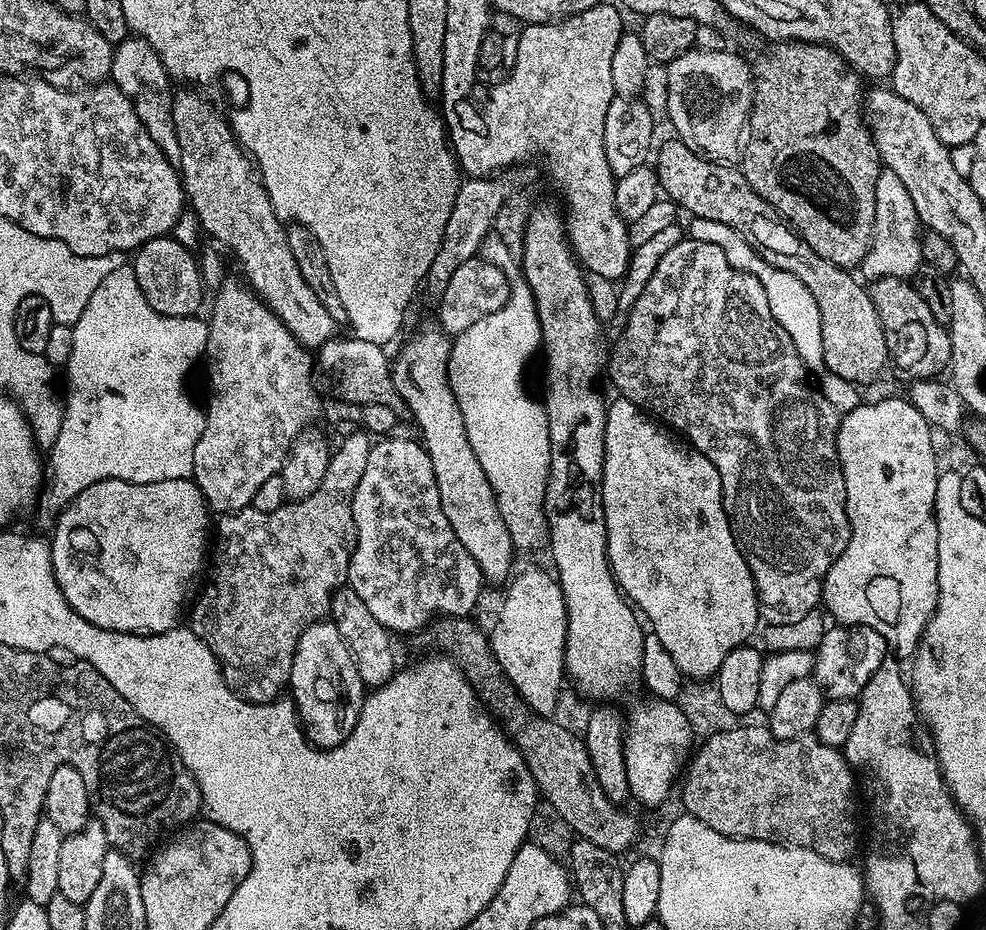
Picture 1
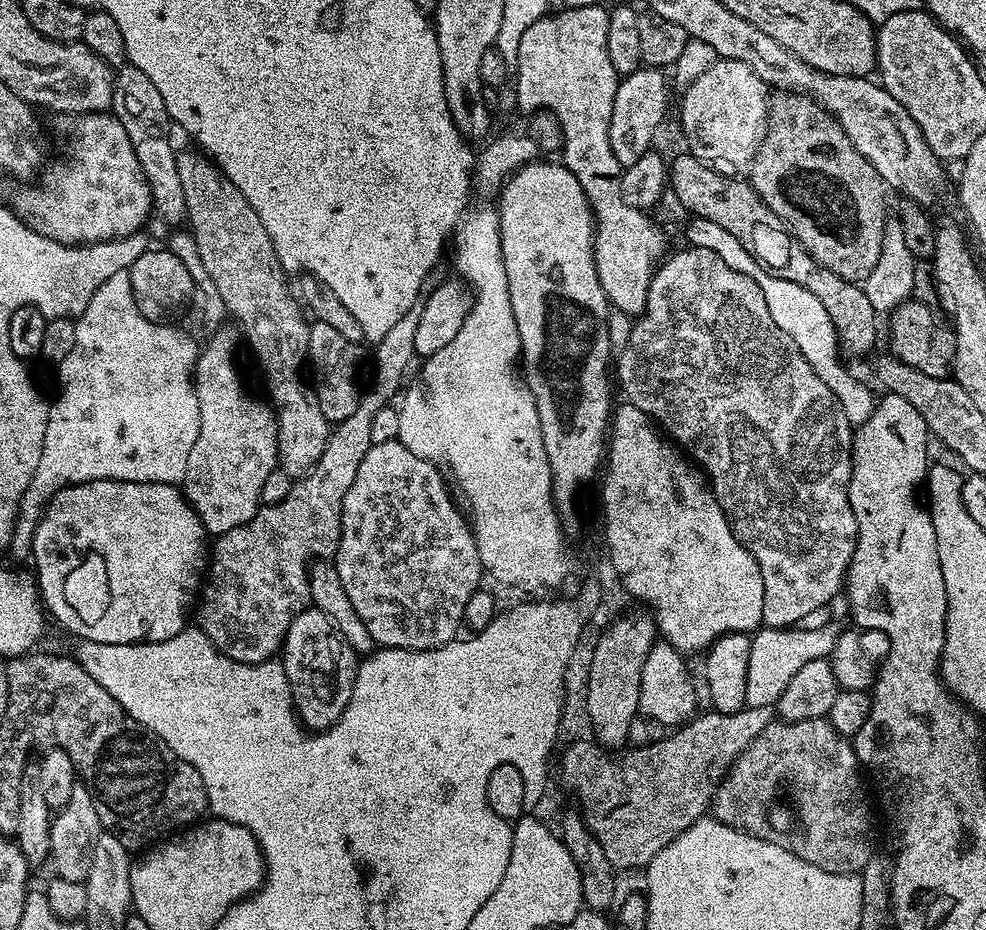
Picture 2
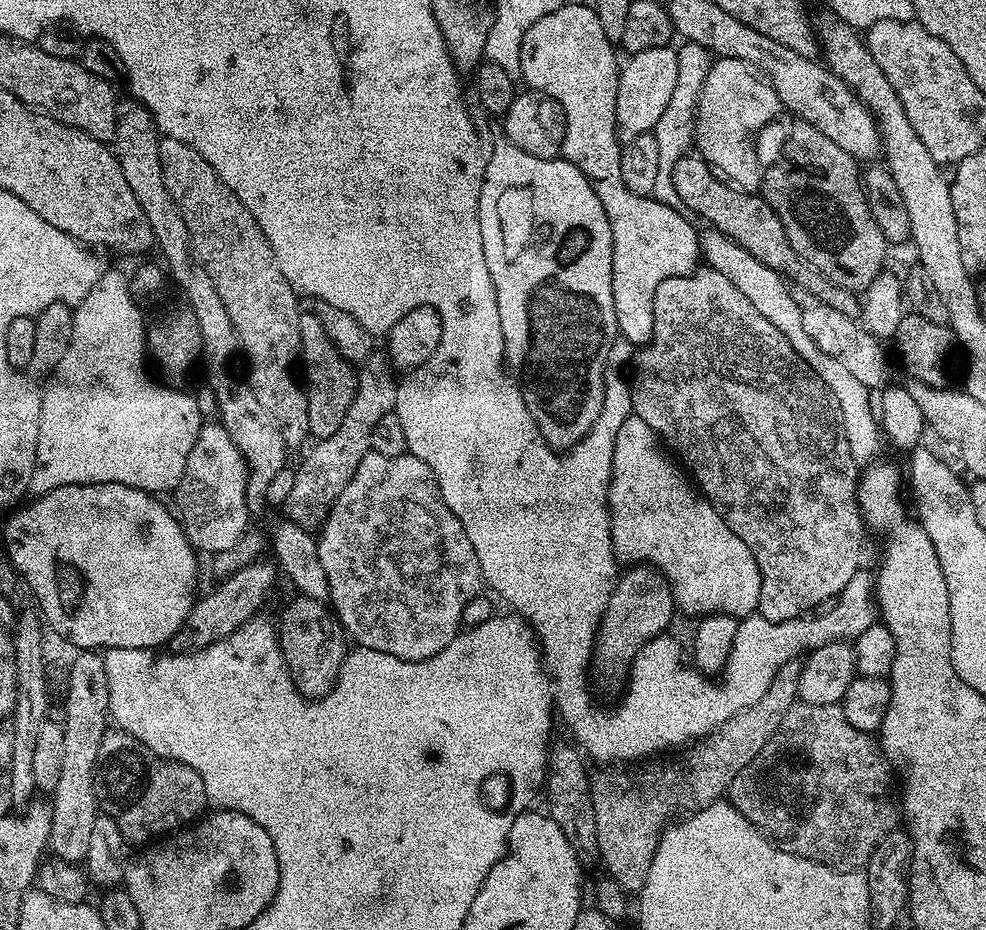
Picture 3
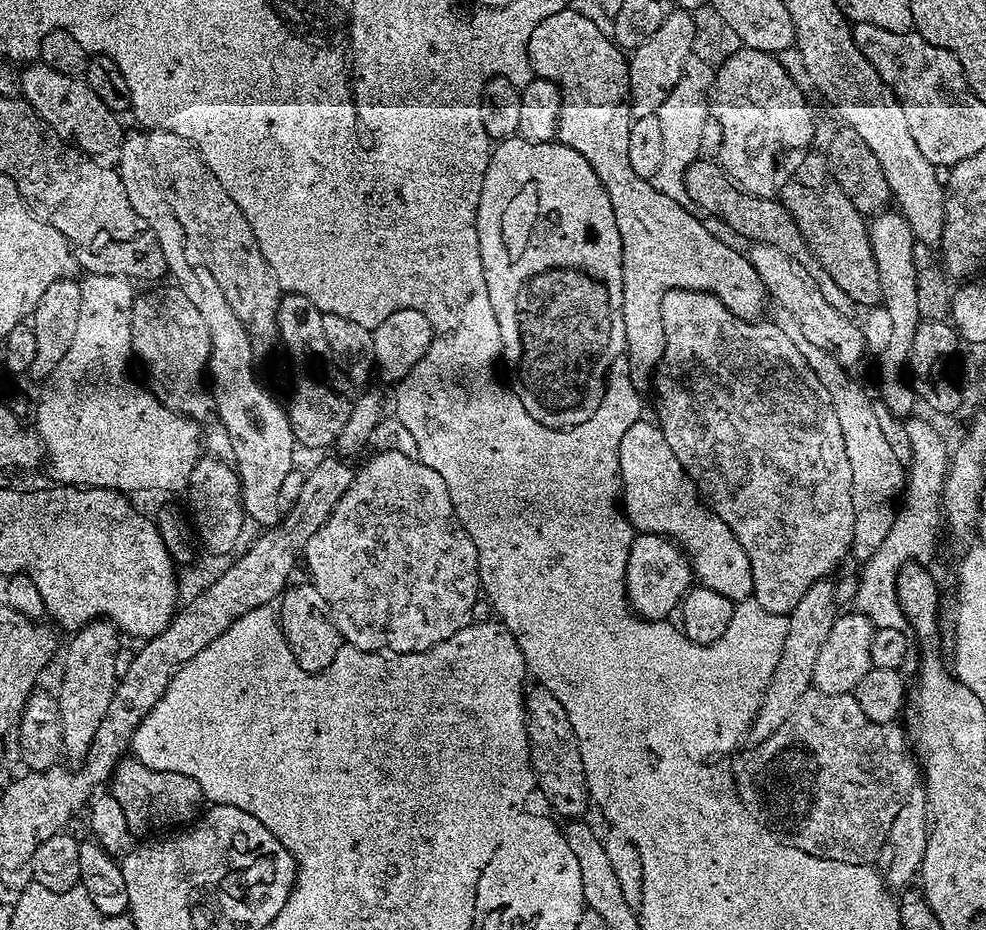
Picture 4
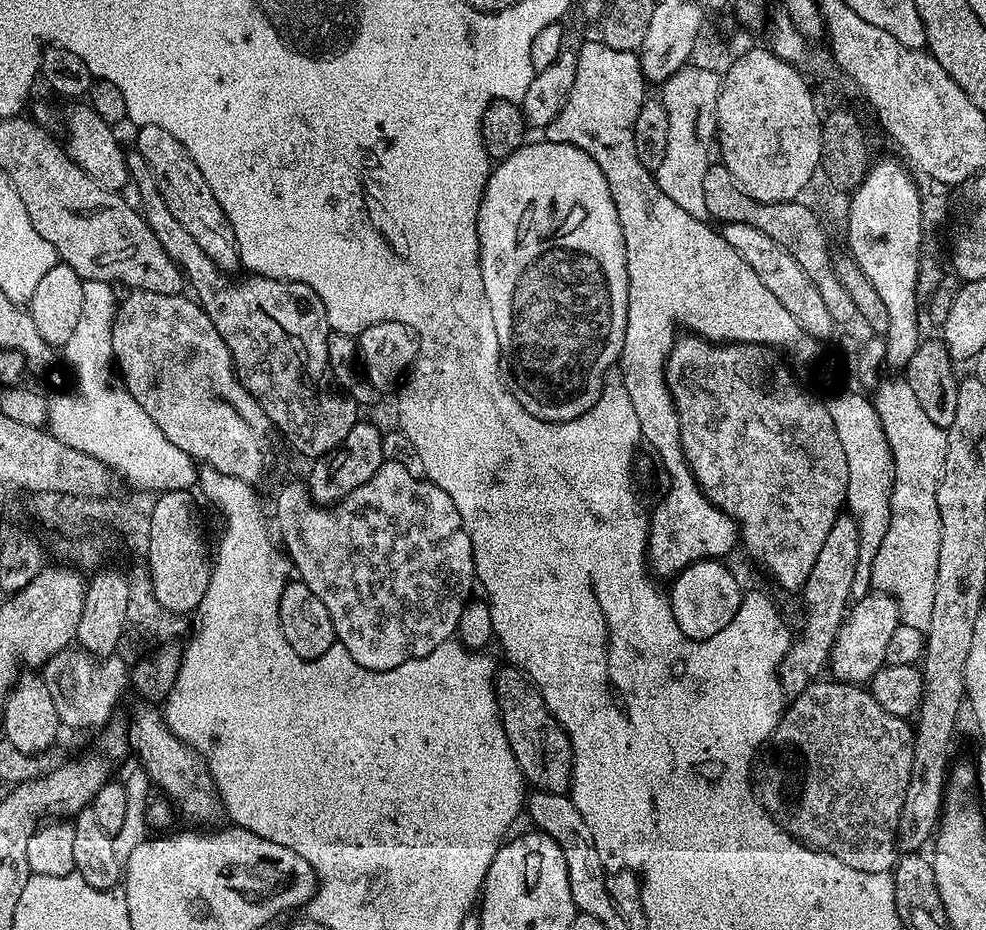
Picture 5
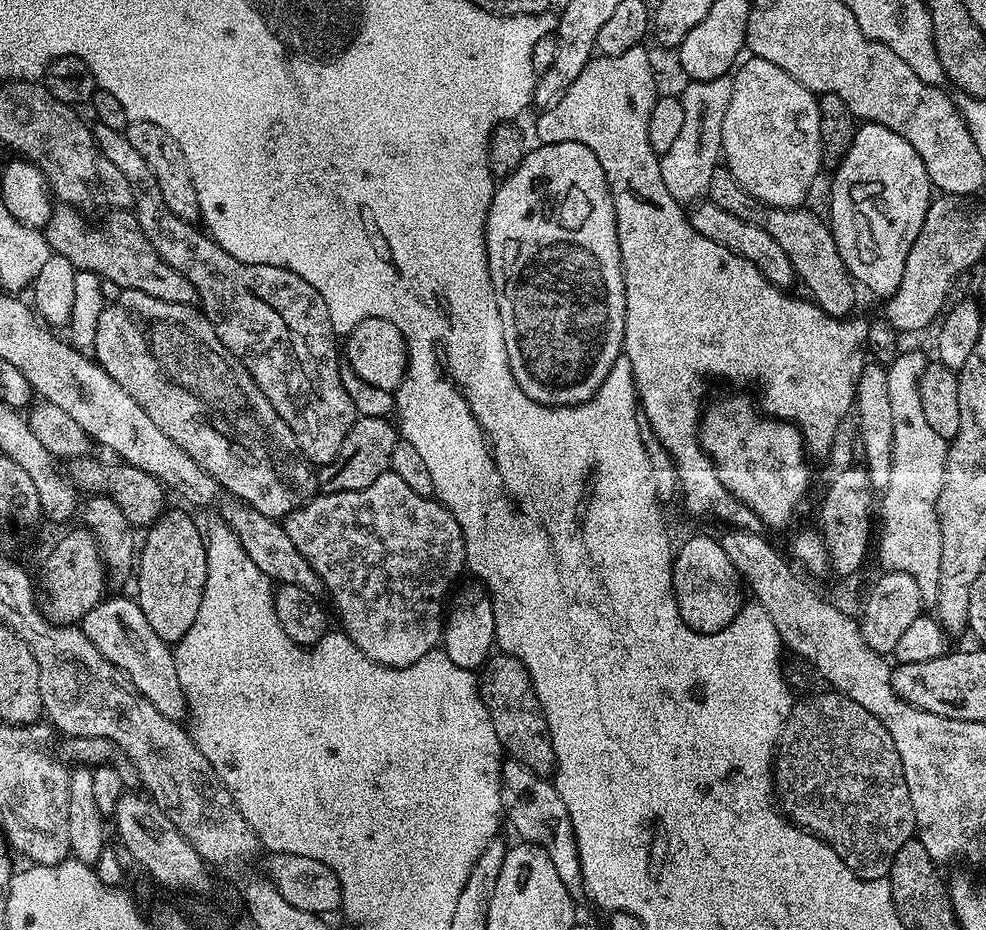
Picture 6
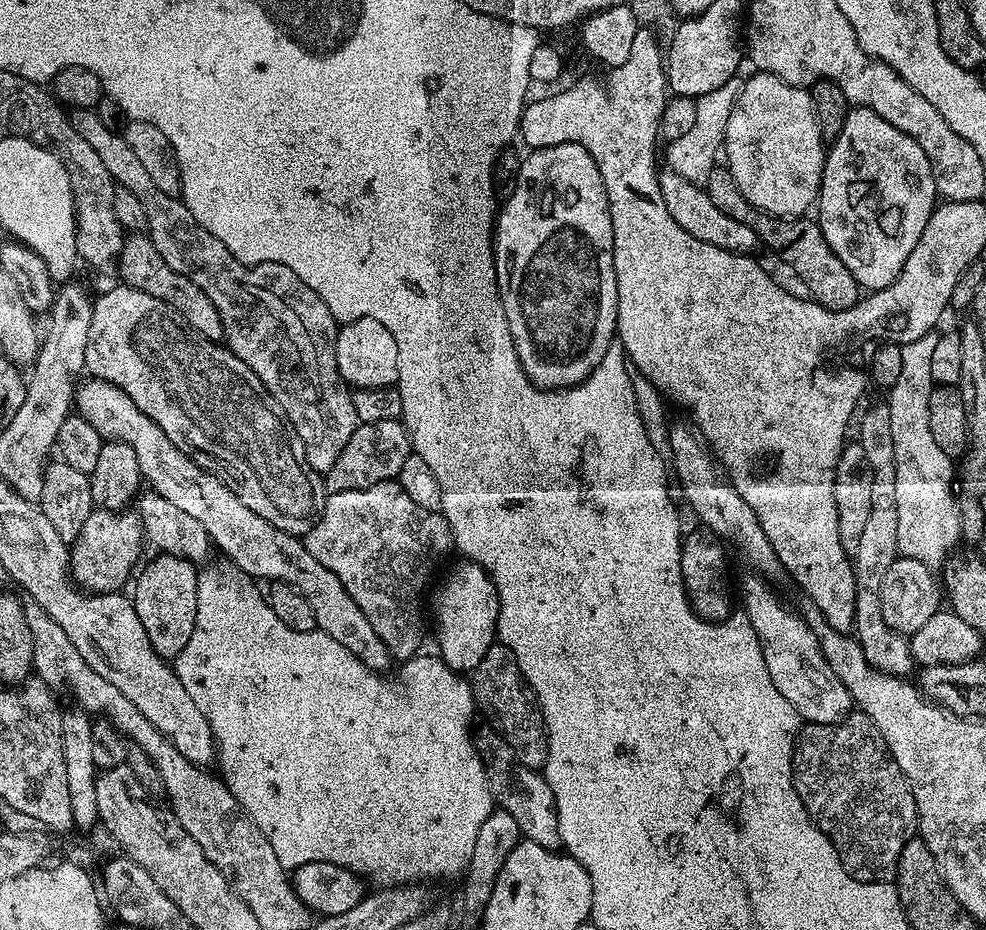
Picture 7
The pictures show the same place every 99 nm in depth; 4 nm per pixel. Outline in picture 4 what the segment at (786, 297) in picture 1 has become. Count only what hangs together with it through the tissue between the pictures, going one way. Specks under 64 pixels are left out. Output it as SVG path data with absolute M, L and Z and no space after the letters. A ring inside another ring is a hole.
M777 311L775 323L798 346L798 354L806 358L810 370L818 374L818 382L830 390L830 402L834 402L834 414L838 414L838 422L842 429L842 442L846 442L846 458L850 458L850 474L852 475L852 497L854 498L854 538L851 555L857 556L860 562L869 560L882 546L886 534L890 534L890 526L894 526L898 501L906 487L906 468L894 454L886 433L881 429L878 418L874 415L873 397L855 380L849 369L838 366L826 350L818 350L798 330L798 322L784 312Z

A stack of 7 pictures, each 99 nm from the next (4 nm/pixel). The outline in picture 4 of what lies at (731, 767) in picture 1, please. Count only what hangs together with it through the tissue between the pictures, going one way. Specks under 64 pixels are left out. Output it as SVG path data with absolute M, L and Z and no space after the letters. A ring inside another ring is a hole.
M815 690L802 694L802 698L798 698L798 706L794 706L794 714L790 714L790 718L786 718L786 722L778 726L776 733L763 740L755 751L756 753L741 768L739 765L734 776L736 792L740 795L741 802L746 806L746 810L750 810L750 814L754 814L758 823L764 825L776 839L823 860L875 865L878 854L882 850L882 842L886 842L886 834L890 834L894 817L898 815L898 810L902 810L902 806L908 801L908 795L918 784L918 764L914 759L907 731L899 723L870 722L870 718L866 718L862 706L858 706L855 695L852 694L822 694Z

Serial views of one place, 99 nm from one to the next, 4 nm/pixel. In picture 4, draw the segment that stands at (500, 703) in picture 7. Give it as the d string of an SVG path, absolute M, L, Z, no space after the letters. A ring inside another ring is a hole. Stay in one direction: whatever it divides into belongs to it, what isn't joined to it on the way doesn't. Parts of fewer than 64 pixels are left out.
M539 686L527 689L524 697L524 710L530 762L538 792L544 795L545 802L553 808L551 811L557 817L583 817L583 812L590 808L588 783L586 782L586 770L582 766L580 743L574 734L574 726L570 726L570 714L562 710L562 702L558 702L558 698L550 694L550 690Z

